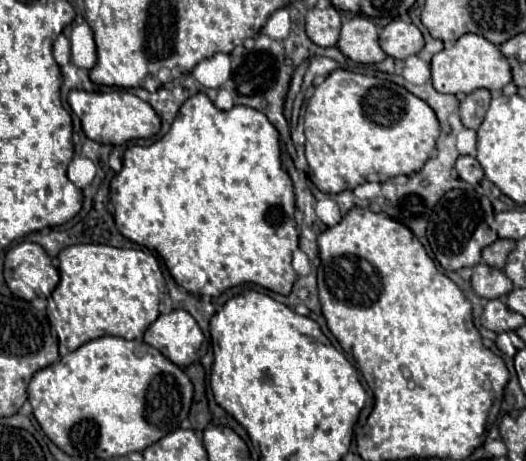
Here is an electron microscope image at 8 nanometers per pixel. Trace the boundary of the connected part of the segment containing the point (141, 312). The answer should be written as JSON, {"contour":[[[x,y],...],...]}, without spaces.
{"contour":[[[74,244],[58,254],[60,282],[48,300],[47,316],[60,344],[70,351],[79,348],[88,340],[102,336],[120,336],[124,340],[138,340],[146,328],[158,318],[158,304],[164,292],[164,277],[160,262],[142,250],[124,250],[106,244]]]}

